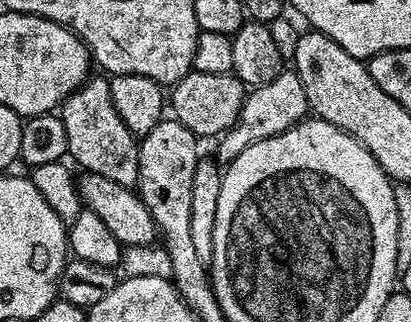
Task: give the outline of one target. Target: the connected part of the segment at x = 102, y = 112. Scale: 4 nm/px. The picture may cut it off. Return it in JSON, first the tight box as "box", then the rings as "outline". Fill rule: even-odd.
{"box":[61,80,139,190],"outline":[[[106,80],[94,81],[71,94],[61,106],[67,152],[72,158],[75,156],[82,170],[105,175],[105,179],[113,179],[113,183],[134,190],[139,183],[139,141],[129,127],[121,123],[121,115],[117,115],[113,107],[110,84]]]}

